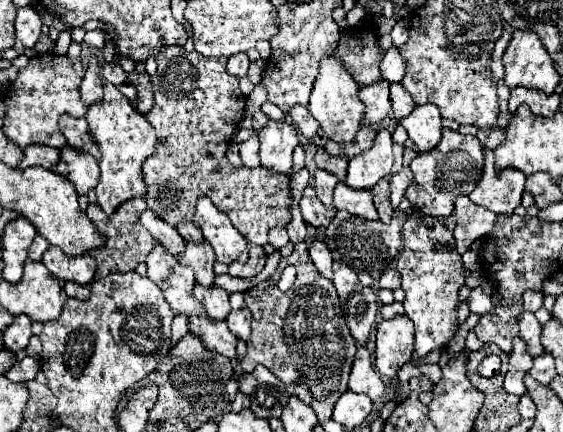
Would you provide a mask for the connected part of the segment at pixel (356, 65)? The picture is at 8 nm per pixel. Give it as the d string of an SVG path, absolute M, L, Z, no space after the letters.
M364 17L352 31L342 33L338 47L334 49L334 57L342 59L344 67L360 85L380 79L380 61L386 51L380 47L376 23L376 17Z

